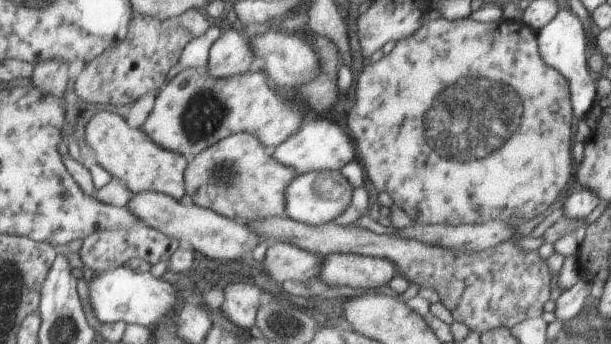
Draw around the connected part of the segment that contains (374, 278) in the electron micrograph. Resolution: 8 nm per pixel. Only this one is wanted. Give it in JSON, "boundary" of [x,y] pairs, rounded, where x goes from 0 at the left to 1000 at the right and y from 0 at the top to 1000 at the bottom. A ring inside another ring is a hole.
{"boundary":[[[538,738],[527,747],[527,779],[519,791],[525,820],[540,834],[622,837],[635,826],[650,788],[645,762],[633,750],[596,744],[591,738]]]}

